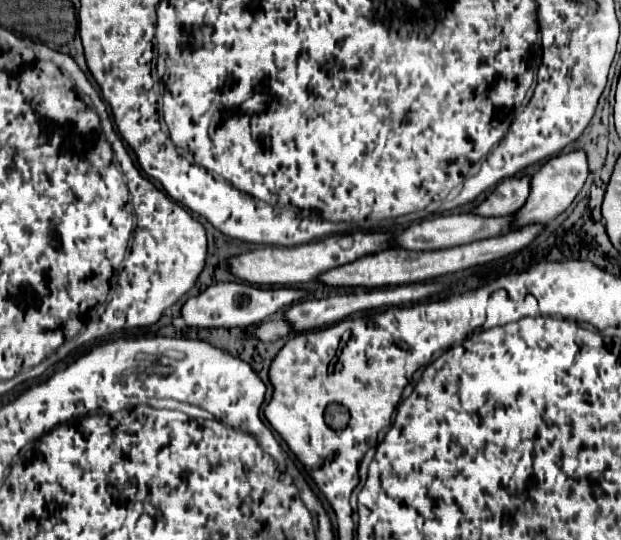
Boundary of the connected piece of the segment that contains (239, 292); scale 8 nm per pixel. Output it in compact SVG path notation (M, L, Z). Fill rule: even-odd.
M221 282L205 288L201 294L191 296L181 306L181 318L191 328L249 328L261 324L267 316L291 306L303 298L303 290L293 288L259 288L245 282Z

